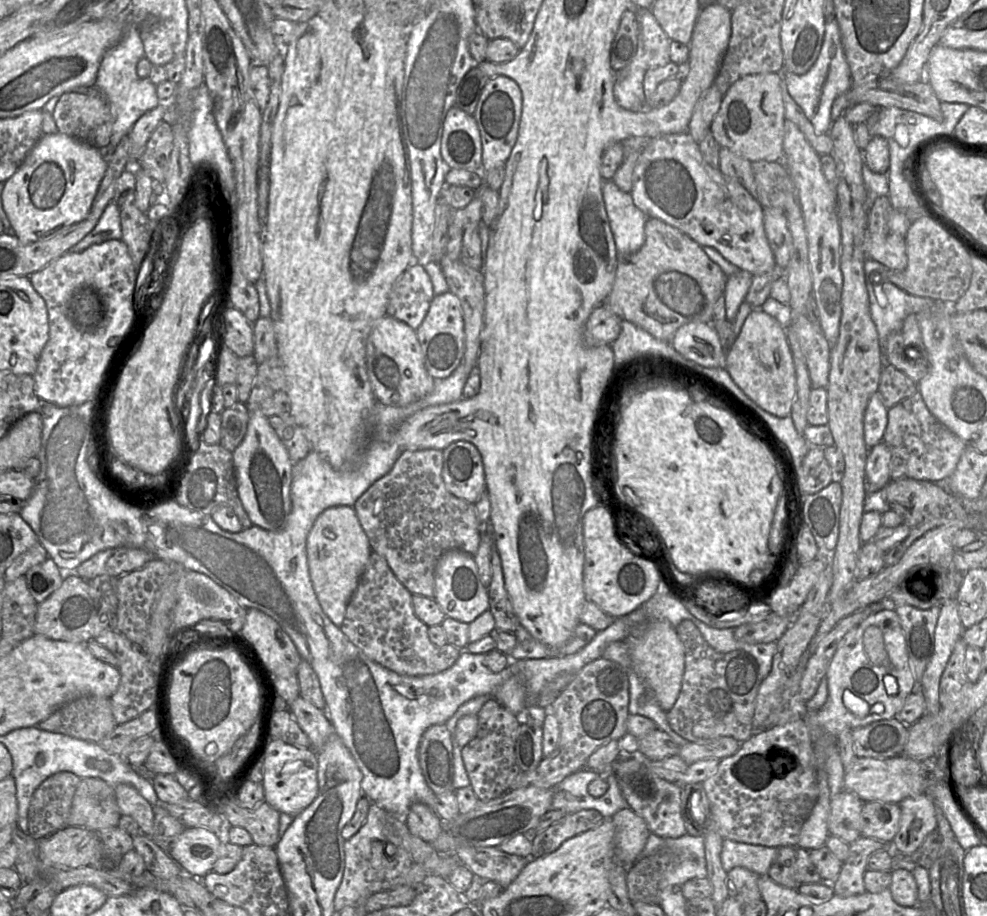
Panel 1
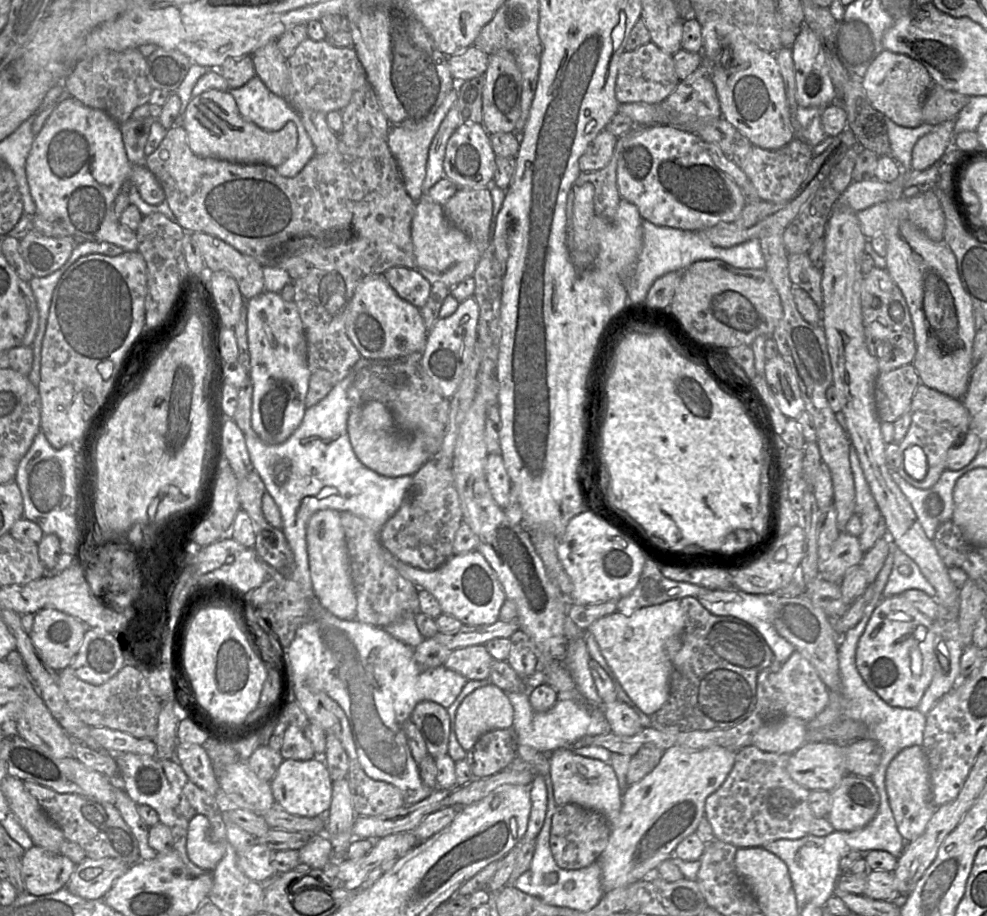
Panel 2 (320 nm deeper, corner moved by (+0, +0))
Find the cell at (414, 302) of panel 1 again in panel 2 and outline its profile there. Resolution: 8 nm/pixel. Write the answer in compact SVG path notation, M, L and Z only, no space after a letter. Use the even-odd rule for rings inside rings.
M393 266L382 277L398 296L421 309L427 302L431 283L416 269L406 266Z

